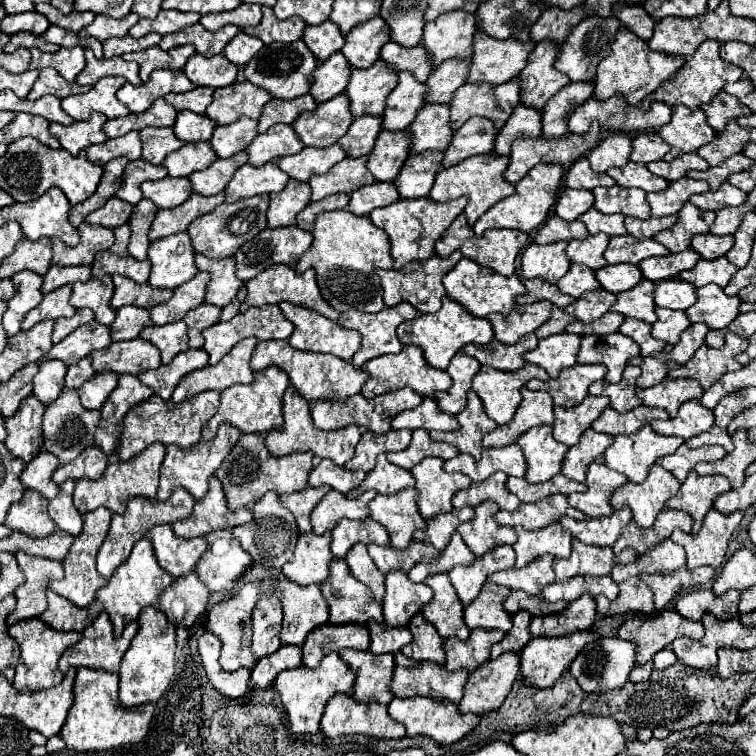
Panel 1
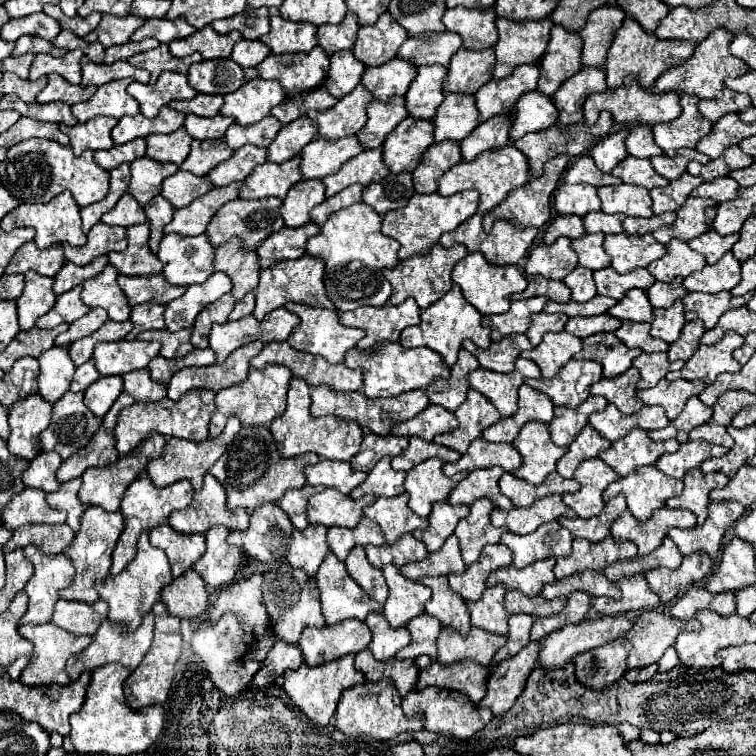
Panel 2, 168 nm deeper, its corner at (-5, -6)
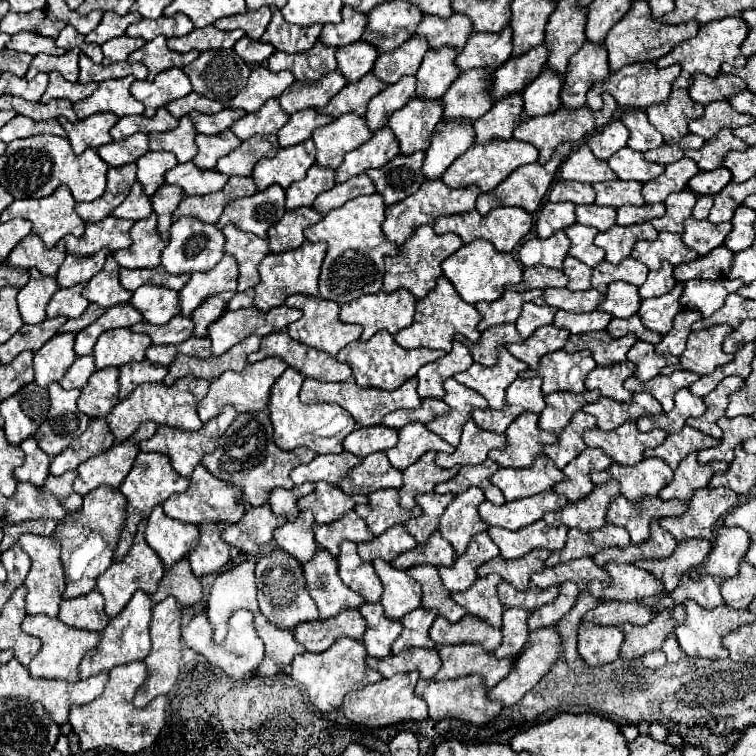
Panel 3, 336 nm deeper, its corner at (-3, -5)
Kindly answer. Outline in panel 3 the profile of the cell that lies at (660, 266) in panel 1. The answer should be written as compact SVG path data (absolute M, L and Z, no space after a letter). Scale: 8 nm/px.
M660 233L656 241L636 243L632 257L638 259L640 263L644 263L650 271L656 271L660 267L660 263L664 263L664 261L668 261L676 267L676 265L694 261L698 255L696 255L696 251L690 251L690 247L686 247L682 243L682 235Z

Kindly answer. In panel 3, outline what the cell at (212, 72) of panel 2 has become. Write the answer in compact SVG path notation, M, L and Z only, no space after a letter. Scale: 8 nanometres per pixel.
M234 49L204 51L200 57L184 67L196 93L228 103L244 85L250 67L234 53Z

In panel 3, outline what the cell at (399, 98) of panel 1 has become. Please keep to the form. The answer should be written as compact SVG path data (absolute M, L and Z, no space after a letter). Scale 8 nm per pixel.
M442 47L438 51L428 51L422 59L422 65L416 73L416 97L426 99L440 99L452 81L460 75L460 69L456 67L456 51L450 47Z

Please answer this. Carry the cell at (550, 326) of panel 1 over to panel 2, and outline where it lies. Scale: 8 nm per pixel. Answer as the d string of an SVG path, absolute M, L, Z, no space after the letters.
M536 312L532 316L532 322L530 322L530 328L526 330L526 336L530 340L532 346L540 344L542 336L546 332L560 332L564 330L564 324L566 324L568 316L566 314L546 314L546 312Z

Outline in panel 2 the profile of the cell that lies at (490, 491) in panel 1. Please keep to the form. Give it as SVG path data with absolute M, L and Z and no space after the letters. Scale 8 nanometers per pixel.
M480 468L476 472L468 472L468 476L454 486L450 492L450 504L470 504L476 498L490 498L494 506L502 510L512 510L514 504L500 492L498 478L504 474L504 468Z

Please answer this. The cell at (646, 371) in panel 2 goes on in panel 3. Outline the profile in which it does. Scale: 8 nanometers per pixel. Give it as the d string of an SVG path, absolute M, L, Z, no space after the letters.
M636 341L632 345L632 349L628 351L628 359L634 361L634 365L636 365L634 377L638 377L640 383L650 381L652 377L656 377L660 373L660 369L664 365L668 365L666 363L666 357L664 355L658 355L654 351L654 345L644 343L644 341Z

